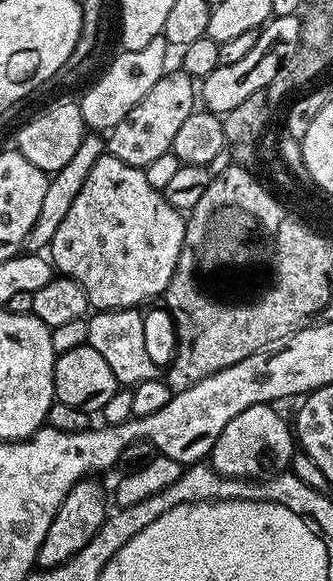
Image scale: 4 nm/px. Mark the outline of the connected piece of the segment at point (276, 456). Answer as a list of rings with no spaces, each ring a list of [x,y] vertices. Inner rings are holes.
[[[263,402],[238,412],[218,436],[210,455],[210,465],[224,478],[263,480],[289,469],[288,461],[294,450],[294,430],[275,405]]]

